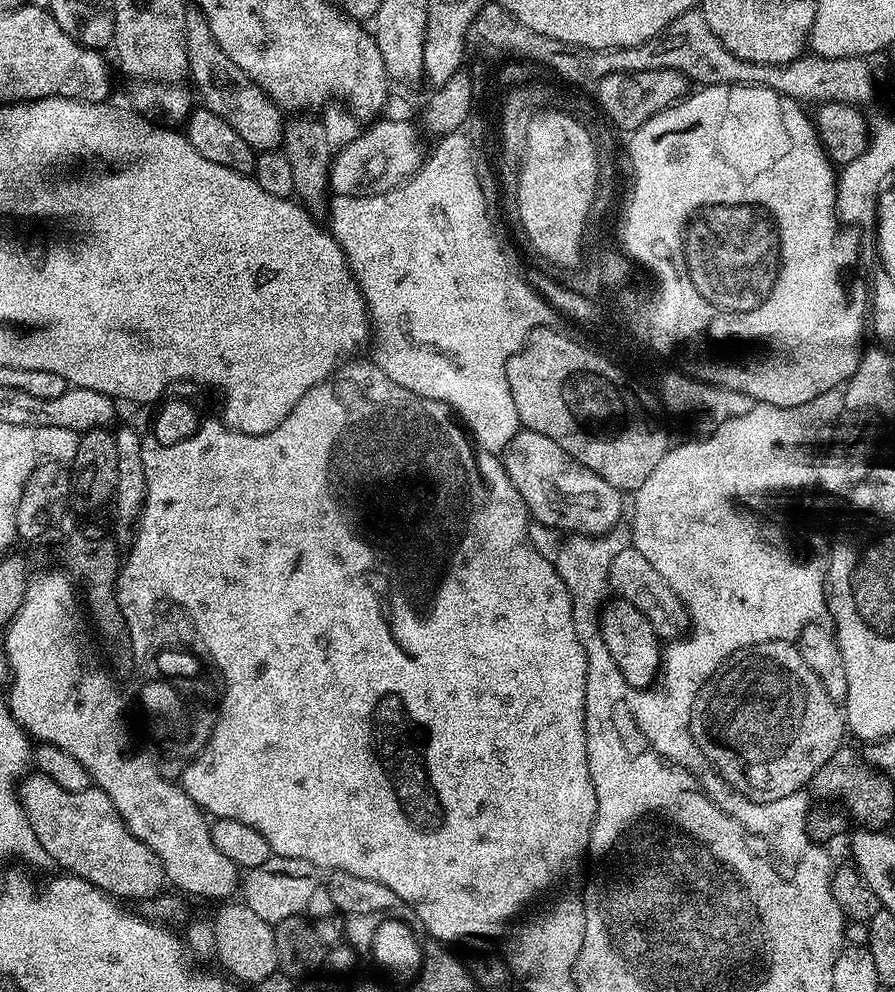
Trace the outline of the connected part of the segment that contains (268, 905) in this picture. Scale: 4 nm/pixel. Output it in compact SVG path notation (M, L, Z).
M274 854L262 862L262 866L254 866L243 873L242 900L250 910L254 910L254 914L258 914L258 918L275 926L286 918L307 913L314 890L321 887L320 876L318 869L302 858L286 858Z

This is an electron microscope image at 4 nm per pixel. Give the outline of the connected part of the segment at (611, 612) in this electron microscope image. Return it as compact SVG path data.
M619 598L609 599L600 613L598 631L609 658L616 663L615 671L629 689L647 690L656 683L662 663L662 640L638 606L630 606L630 602Z

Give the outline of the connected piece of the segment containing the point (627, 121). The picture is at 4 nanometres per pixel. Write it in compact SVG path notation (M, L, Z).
M647 70L638 73L612 73L595 85L595 103L613 129L621 128L631 134L640 128L654 114L679 104L690 92L690 80L678 70Z

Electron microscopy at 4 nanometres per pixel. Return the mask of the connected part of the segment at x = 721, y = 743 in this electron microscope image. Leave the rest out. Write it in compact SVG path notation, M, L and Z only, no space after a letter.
M771 640L738 650L733 656L726 658L726 662L720 665L717 672L701 686L700 693L694 698L690 710L690 734L694 742L698 742L698 750L702 750L702 754L732 791L761 804L762 802L774 802L778 798L786 798L807 789L812 779L818 774L818 770L822 770L822 766L826 766L826 762L830 762L833 754L845 743L846 725L841 705L832 700L830 694L826 694L826 686L822 686L818 674L814 674L814 670L806 666L806 658L802 658L799 647L791 640Z

